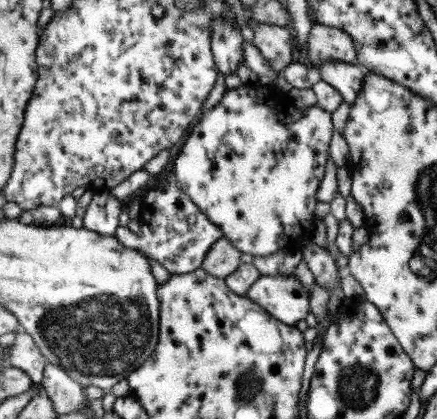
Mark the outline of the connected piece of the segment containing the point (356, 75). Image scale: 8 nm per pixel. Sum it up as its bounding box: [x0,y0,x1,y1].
[316,61,366,105]

